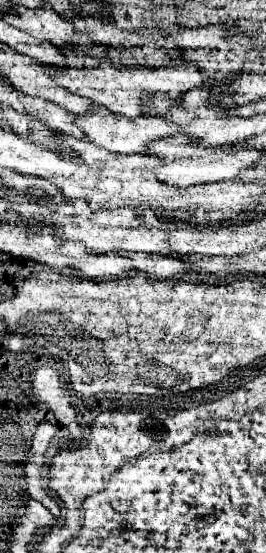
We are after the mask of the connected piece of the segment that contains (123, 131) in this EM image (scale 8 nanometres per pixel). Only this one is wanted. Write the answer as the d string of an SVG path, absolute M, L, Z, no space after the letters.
M97 107L97 111L93 111L87 117L77 117L77 125L81 127L81 131L85 131L85 135L89 137L91 143L95 143L107 151L113 151L113 153L145 153L151 147L151 143L155 143L159 139L167 139L171 135L167 119L161 119L161 117L127 119L127 117L113 115L105 107Z

